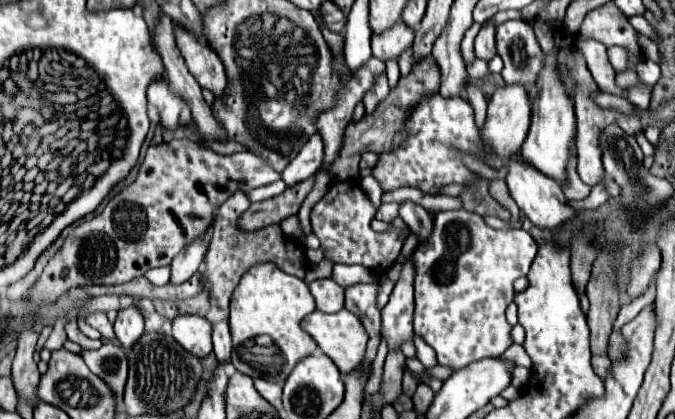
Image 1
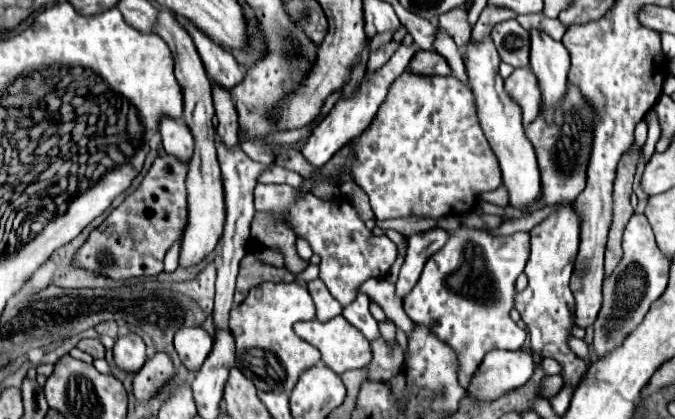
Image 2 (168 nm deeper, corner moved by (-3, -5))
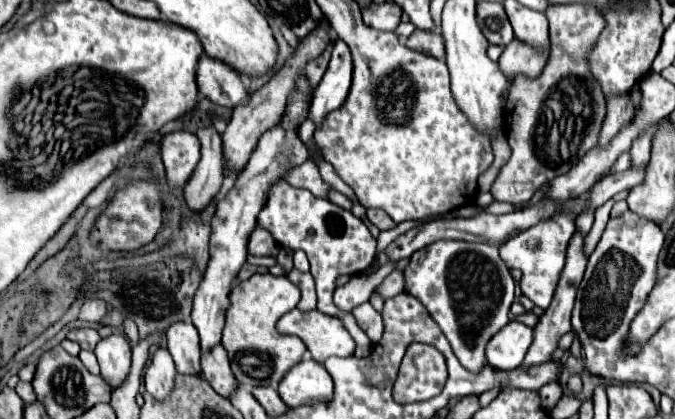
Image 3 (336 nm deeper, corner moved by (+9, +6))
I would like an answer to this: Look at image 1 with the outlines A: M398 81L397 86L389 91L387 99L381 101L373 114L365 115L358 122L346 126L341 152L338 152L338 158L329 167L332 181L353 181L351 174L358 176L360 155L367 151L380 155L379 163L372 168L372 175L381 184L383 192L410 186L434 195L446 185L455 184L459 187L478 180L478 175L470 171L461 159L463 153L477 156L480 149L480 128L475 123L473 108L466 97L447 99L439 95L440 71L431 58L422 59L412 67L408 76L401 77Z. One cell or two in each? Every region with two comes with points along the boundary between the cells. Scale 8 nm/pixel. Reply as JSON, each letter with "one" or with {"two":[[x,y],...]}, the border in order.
{"A":{"two":[[438,93],[423,98],[411,110],[402,129],[404,140],[391,151],[379,154]]}}

